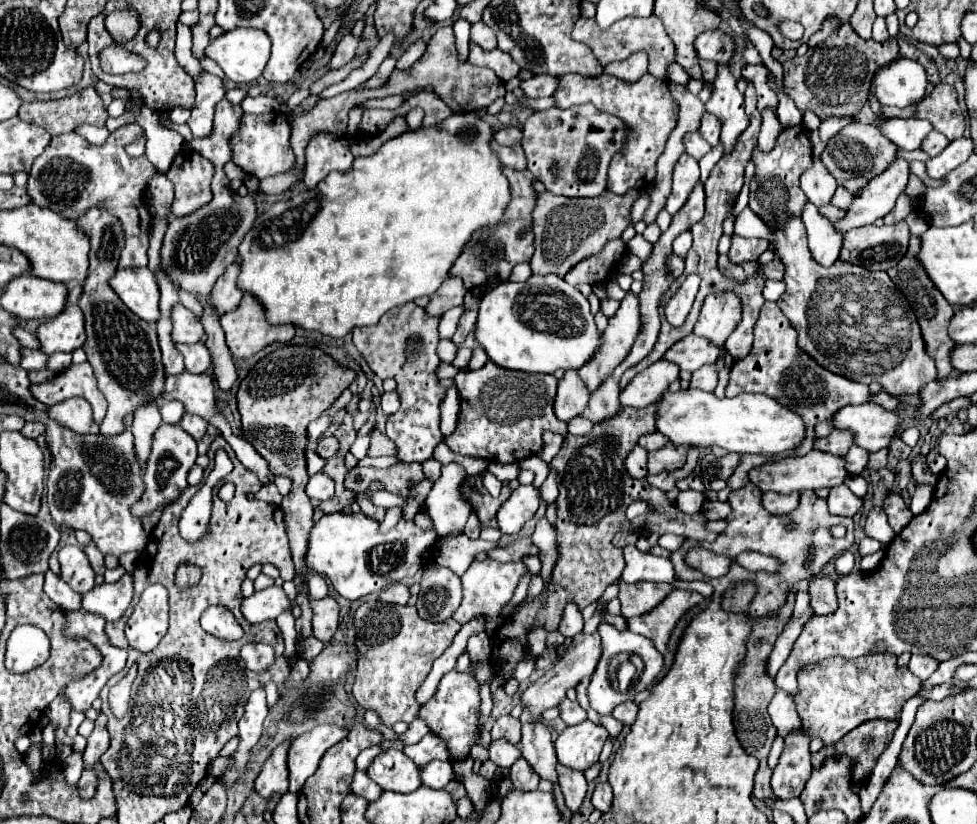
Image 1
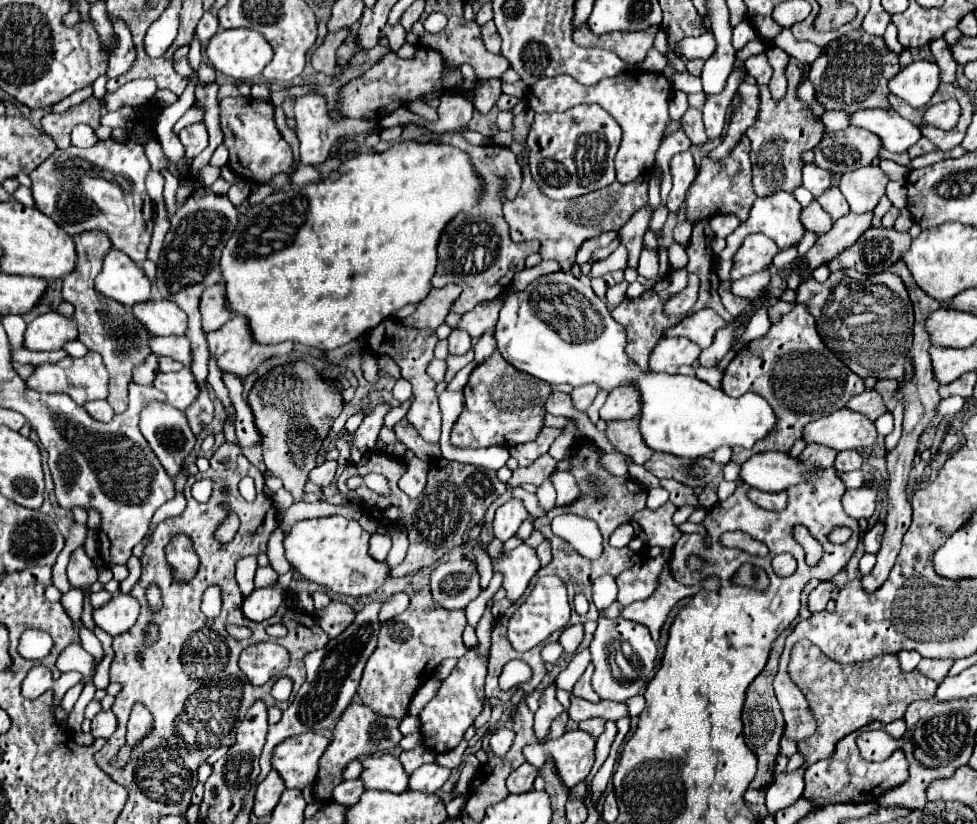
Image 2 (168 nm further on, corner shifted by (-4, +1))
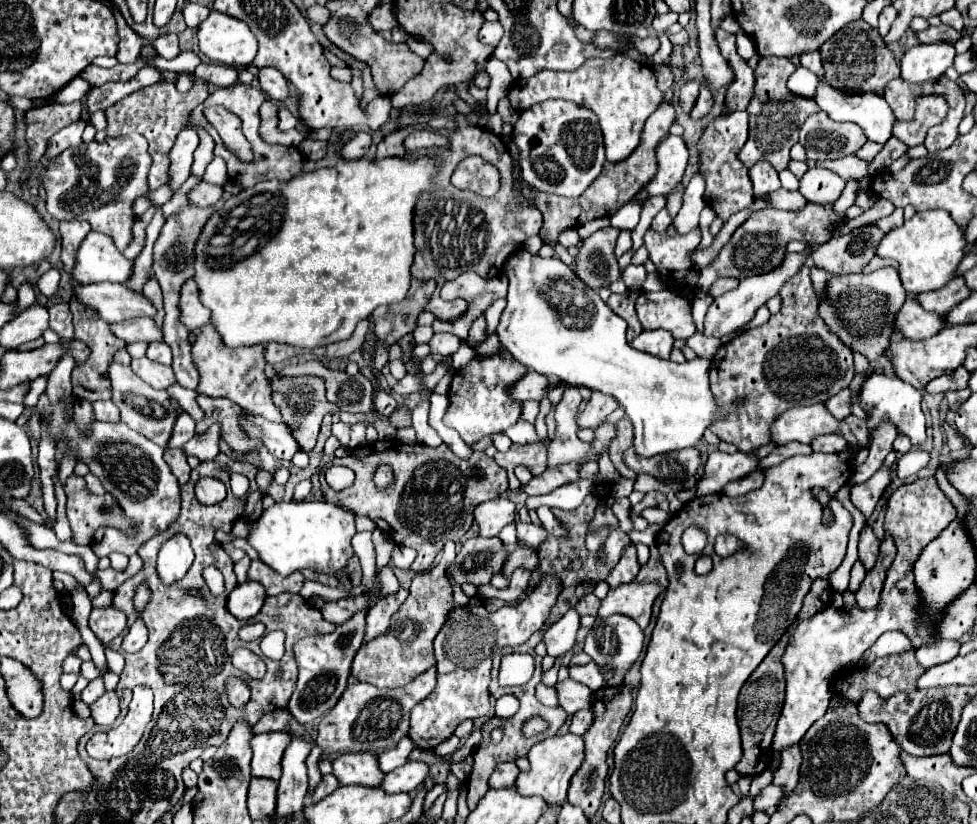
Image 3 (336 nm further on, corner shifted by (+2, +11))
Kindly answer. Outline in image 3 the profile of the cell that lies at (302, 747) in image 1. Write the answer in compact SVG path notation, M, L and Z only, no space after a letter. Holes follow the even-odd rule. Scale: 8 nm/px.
M267 732L267 734L259 734L251 740L251 750L253 750L251 776L279 780L281 758L283 758L283 752L289 742L287 738L289 736L283 732Z

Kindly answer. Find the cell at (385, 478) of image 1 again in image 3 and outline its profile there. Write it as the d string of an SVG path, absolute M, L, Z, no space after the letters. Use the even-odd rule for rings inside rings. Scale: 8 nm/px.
M399 440L369 442L349 454L349 458L335 458L335 464L347 466L355 472L351 488L333 492L321 472L323 498L341 510L357 516L369 516L397 546L411 546L417 550L417 558L411 566L413 572L425 572L435 556L443 550L445 542L459 544L473 524L473 510L477 504L493 500L507 490L507 472L487 458L483 452L473 452L471 458L461 460L447 450L447 444L439 448L427 448L423 444L403 444ZM379 466L393 470L393 484L377 488L373 476Z

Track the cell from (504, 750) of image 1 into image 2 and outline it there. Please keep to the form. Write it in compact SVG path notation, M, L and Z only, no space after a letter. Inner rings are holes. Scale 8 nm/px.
M571 730L563 736L549 740L547 744L531 744L523 748L523 756L529 764L539 768L547 756L553 756L557 772L567 788L581 782L595 762L595 738L585 730Z

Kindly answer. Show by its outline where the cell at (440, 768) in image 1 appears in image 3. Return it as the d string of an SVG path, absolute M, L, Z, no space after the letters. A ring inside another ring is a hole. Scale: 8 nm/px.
M407 762L399 770L393 770L383 776L383 782L377 786L385 794L399 794L399 792L415 792L421 782L427 778L429 766L423 762Z

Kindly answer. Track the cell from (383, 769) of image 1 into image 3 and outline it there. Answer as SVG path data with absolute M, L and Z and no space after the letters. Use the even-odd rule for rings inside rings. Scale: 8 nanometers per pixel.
M345 752L331 760L333 776L341 784L361 784L361 786L379 786L383 780L383 772L377 766L377 756Z

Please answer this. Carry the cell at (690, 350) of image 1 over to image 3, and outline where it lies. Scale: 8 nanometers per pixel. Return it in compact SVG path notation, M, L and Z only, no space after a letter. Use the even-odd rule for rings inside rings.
M649 330L649 332L641 332L637 338L633 338L631 346L635 350L641 350L641 352L667 360L671 354L671 348L673 348L673 336L667 330Z

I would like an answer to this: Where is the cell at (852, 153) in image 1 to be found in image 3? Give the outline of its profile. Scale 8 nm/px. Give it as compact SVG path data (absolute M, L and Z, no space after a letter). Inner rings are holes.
M823 112L811 114L799 132L799 144L807 150L809 160L837 160L847 154L855 154L867 142L863 130L853 122L835 122Z

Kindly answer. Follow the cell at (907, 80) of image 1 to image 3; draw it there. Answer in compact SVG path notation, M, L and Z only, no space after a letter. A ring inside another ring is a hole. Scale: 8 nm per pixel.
M953 42L917 44L901 58L901 78L907 82L935 80L945 74L945 70L953 64L953 58Z

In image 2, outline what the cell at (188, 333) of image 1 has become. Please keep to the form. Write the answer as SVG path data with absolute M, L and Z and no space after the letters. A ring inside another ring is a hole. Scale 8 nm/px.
M161 298L149 300L145 304L135 304L133 314L145 324L145 328L155 336L183 336L187 328L185 312L177 304Z

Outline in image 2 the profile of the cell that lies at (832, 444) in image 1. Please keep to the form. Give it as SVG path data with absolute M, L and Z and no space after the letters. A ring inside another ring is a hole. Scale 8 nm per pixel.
M809 444L801 452L799 458L805 460L807 464L815 464L819 468L831 468L835 456L837 456L837 452L833 452L833 448L825 448L823 444Z

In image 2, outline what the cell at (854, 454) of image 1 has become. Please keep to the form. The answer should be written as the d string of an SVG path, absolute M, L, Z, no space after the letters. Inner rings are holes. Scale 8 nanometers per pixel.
M845 450L837 454L835 460L835 468L837 472L851 472L851 470L859 470L861 468L861 454L857 450Z

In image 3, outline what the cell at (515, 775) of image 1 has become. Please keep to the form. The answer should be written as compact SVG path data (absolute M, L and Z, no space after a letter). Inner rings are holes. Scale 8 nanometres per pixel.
M503 762L495 768L495 774L491 774L491 788L509 788L515 784L515 778L519 774L519 768L515 766L515 762Z

